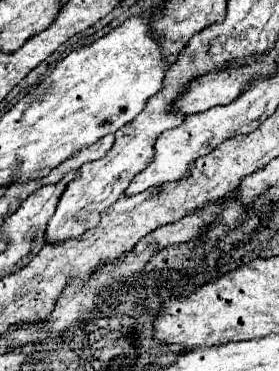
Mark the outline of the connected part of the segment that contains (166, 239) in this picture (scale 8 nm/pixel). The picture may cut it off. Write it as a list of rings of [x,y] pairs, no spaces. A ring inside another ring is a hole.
[[[218,203],[206,205],[200,213],[190,213],[188,217],[180,219],[178,223],[172,223],[172,225],[164,227],[162,231],[152,231],[150,235],[146,235],[146,237],[134,247],[134,251],[136,251],[136,253],[142,253],[142,251],[146,251],[146,249],[154,243],[154,245],[156,245],[154,253],[158,253],[158,251],[162,251],[164,247],[178,245],[178,243],[186,243],[186,241],[190,241],[190,239],[198,239],[198,237],[200,237],[198,233],[202,231],[202,227],[204,227],[206,223],[210,223],[210,221],[216,217],[214,213],[218,213],[218,211],[220,211],[220,205],[218,205]]]

